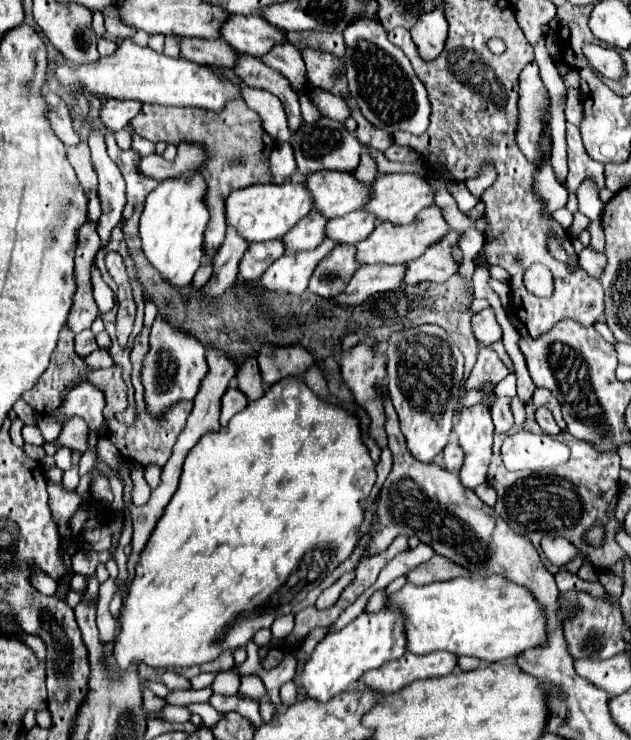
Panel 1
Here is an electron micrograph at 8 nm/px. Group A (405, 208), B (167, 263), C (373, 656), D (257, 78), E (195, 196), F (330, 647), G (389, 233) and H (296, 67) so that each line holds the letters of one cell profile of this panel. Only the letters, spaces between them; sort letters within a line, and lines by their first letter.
A
B E
C F
D
G
H

